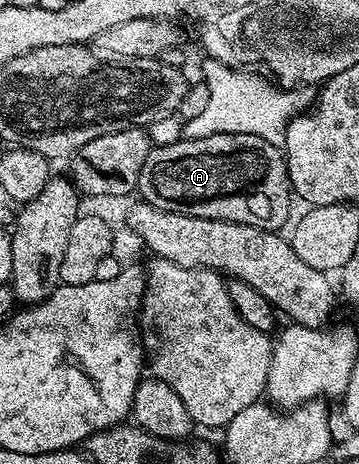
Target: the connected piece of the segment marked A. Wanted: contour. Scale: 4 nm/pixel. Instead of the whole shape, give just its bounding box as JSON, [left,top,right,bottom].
[137,133,293,231]

